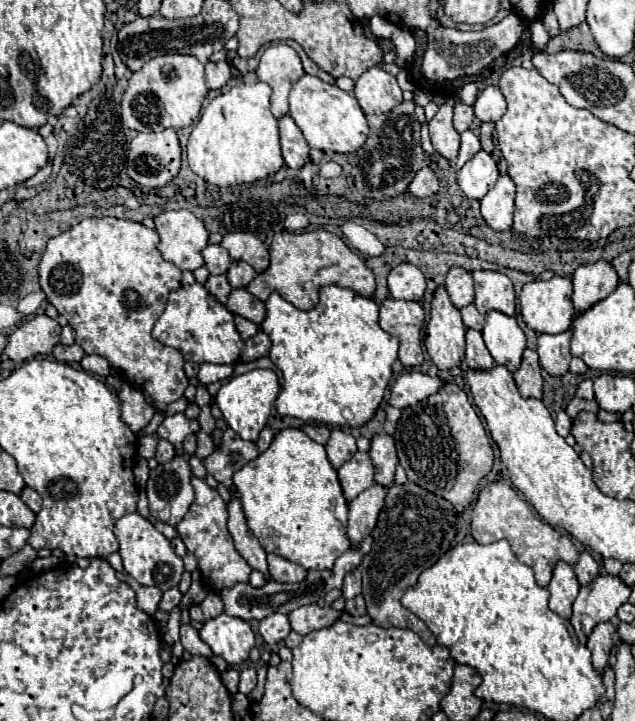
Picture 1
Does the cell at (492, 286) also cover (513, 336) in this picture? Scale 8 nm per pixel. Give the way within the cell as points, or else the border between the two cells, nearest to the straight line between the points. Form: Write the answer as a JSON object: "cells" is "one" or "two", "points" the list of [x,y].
{"cells":"two","points":[[485,316],[487,316],[487,313],[489,313],[489,311],[494,310],[500,311],[501,313],[505,313],[505,315],[514,316]]}

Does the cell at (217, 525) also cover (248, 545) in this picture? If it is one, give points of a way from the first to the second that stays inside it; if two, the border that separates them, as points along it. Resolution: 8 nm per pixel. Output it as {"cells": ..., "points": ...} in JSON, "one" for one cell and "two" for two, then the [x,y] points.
{"cells":"two","points":[[227,504],[229,514],[228,530],[232,535],[235,549],[237,549],[252,570]]}

